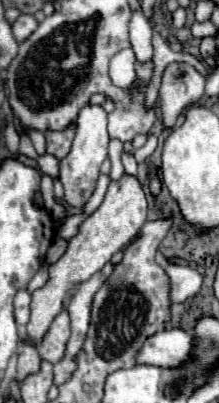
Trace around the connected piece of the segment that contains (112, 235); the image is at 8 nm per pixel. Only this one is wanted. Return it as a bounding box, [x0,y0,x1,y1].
[25,174,149,340]

